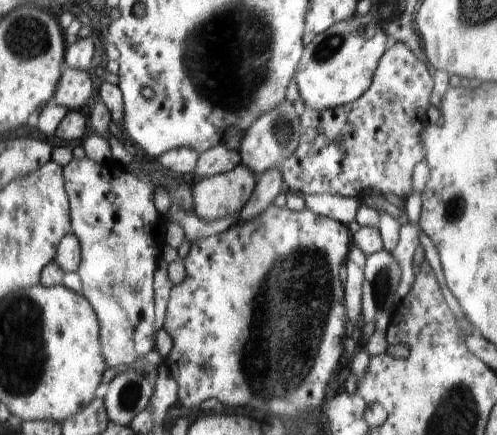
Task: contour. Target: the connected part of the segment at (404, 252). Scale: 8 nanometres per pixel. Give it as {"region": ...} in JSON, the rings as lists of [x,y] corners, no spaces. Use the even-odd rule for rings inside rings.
{"region":[[[412,226],[402,227],[399,234],[399,244],[395,250],[390,252],[391,256],[397,261],[400,268],[401,280],[395,293],[394,300],[402,300],[416,278],[413,270],[413,255],[418,244],[420,244],[416,228]]]}

